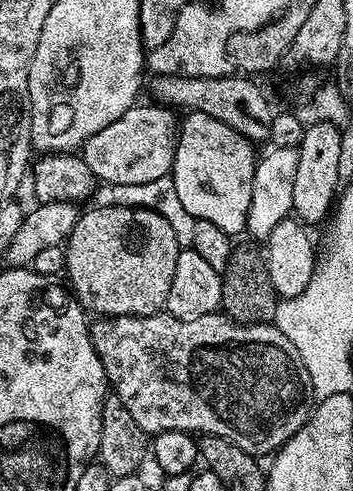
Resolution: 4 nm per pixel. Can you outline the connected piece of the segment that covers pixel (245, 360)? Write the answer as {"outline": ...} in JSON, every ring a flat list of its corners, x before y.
{"outline":[[168,313,111,315,94,318,91,323,91,334,95,353,99,353,99,361,105,370,105,378,112,394,120,397,123,405,127,405,127,409,131,412,131,417,135,417,139,429,143,429,150,436,157,435,160,431,188,431,201,435,218,435,219,437,227,437,227,441,239,445,239,449,243,449,247,453,264,457,265,454,268,456,280,449,310,417,311,388,309,374,303,365,303,357,299,357,299,349,295,349,295,345,291,345,291,341,287,341,287,337,283,337,281,330,272,322,237,323,224,313,200,315,194,319,180,319]]}

